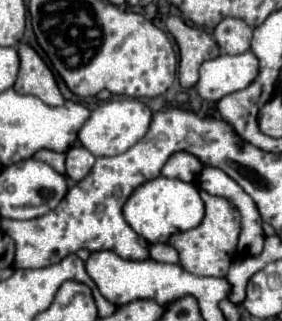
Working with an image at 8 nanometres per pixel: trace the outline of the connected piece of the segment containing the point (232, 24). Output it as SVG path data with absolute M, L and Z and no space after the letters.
M224 18L214 28L214 40L224 54L242 54L250 48L252 28L240 18Z

